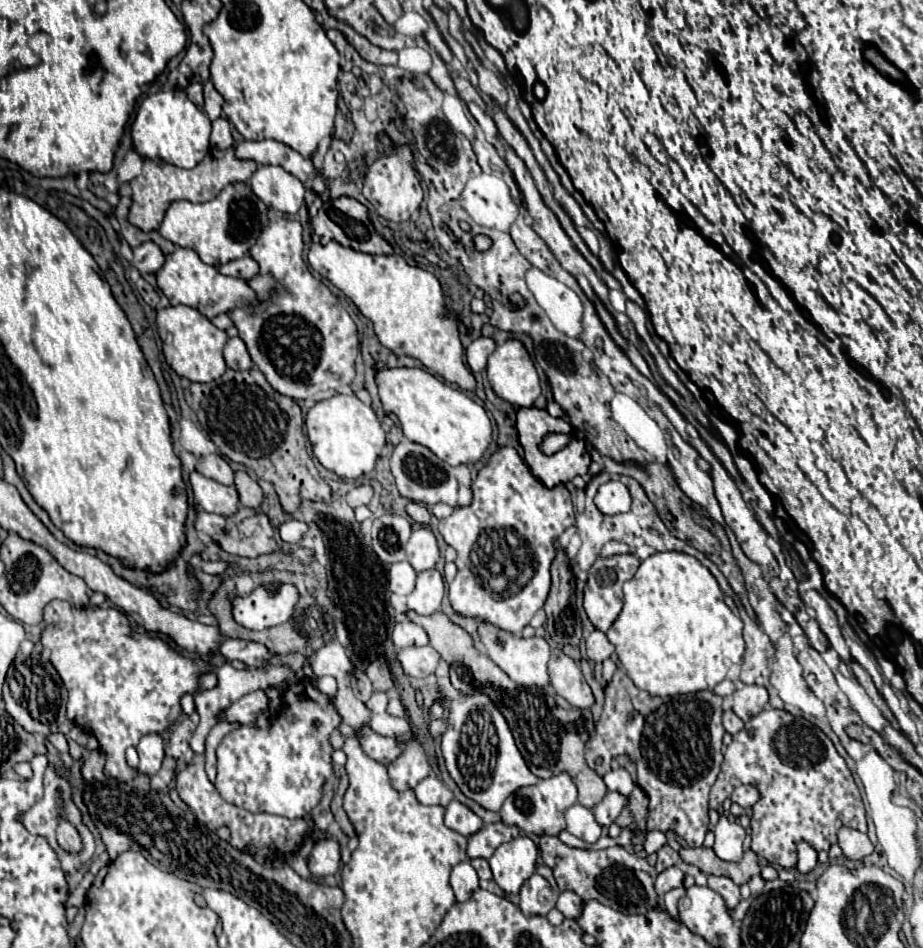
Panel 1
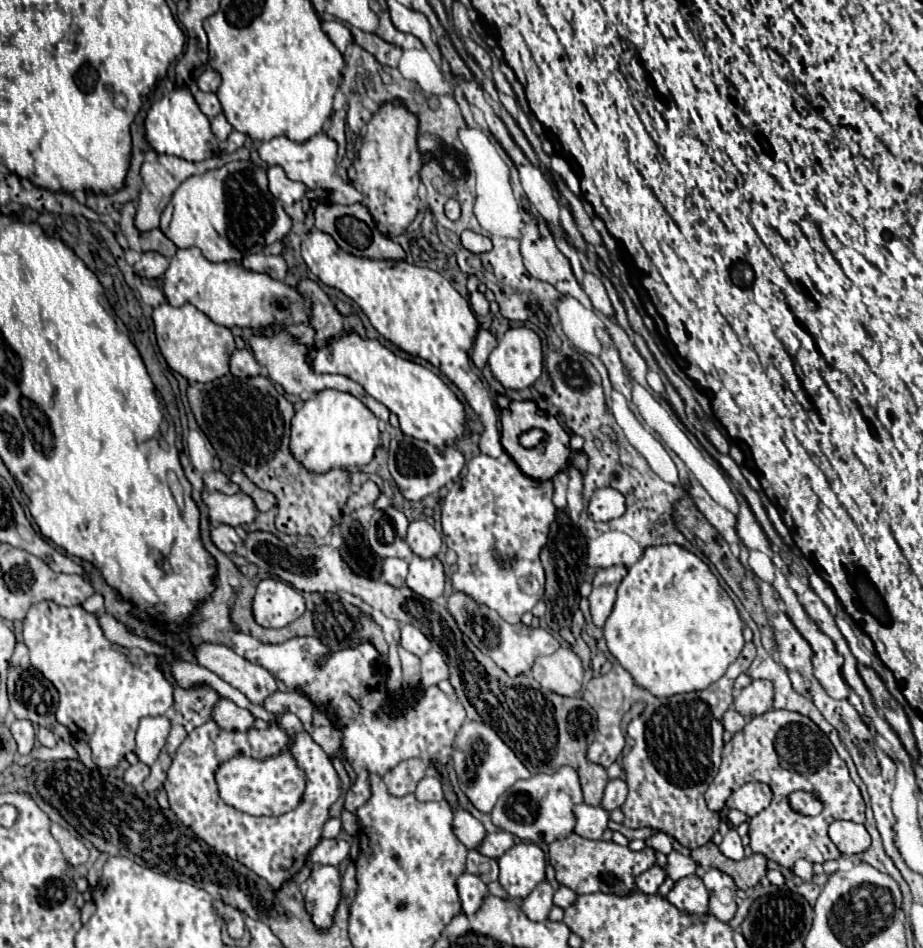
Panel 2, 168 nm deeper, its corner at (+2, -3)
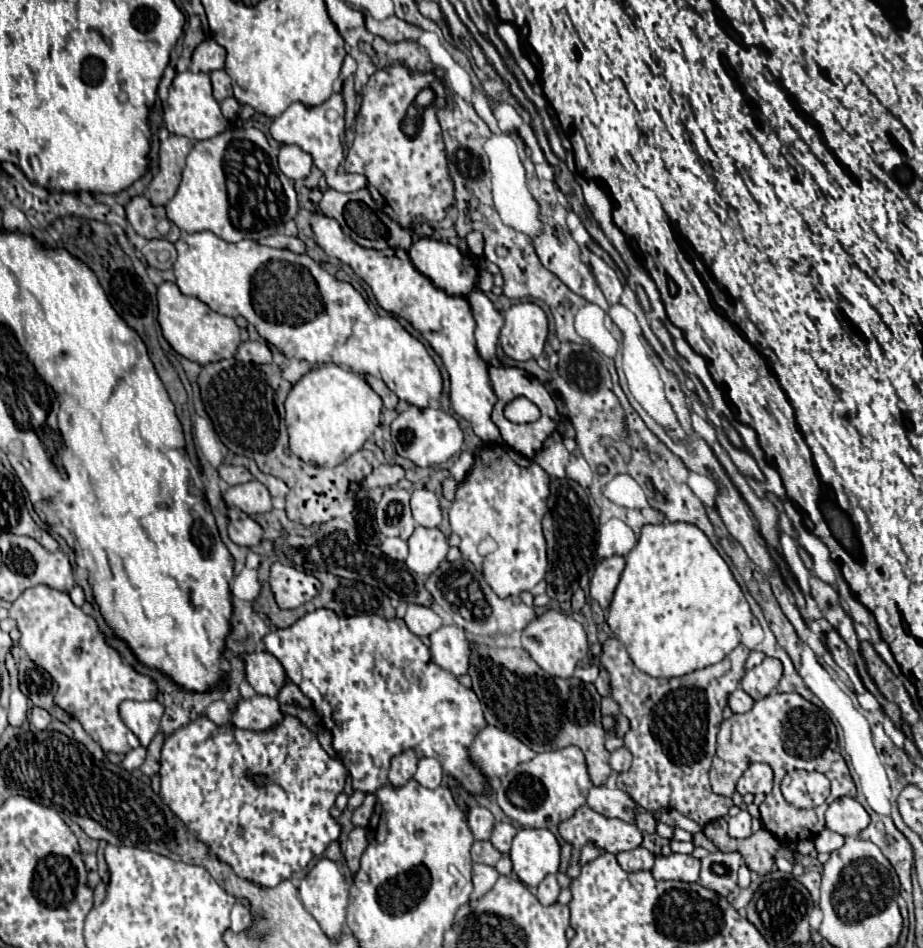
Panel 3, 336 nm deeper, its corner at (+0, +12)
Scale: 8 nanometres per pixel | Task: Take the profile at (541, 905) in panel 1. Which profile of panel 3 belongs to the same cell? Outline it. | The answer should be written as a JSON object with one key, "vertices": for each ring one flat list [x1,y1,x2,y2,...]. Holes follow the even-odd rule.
{"vertices":[[546,876,546,880,542,880,542,884,538,886,538,900,542,906,550,906,558,900,558,894,560,894,560,884,556,880,556,876]]}

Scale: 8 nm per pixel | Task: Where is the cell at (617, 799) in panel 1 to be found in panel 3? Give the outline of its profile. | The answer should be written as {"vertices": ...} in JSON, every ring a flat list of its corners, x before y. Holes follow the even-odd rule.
{"vertices":[[622,746,610,754,610,766,614,772,624,772,626,768,630,768,630,764,632,764,632,754,628,748]]}

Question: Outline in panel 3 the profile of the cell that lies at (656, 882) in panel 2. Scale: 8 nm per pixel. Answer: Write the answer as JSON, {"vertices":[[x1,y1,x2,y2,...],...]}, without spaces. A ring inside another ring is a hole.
{"vertices":[[634,848,634,850,626,850,626,852,618,852,616,860,626,872,650,870,654,866,654,854,648,852,646,848]]}

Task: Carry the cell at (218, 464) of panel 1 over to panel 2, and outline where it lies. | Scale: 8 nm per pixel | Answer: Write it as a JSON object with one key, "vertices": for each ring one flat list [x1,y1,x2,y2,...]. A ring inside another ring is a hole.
{"vertices":[[208,471,208,473,204,473,204,485,210,491,222,491,226,495,238,493,238,487,232,485,232,481,222,471]]}

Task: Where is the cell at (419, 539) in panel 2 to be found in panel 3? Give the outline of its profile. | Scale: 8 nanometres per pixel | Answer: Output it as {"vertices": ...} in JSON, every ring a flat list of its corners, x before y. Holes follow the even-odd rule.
{"vertices":[[426,488,414,490,414,492,412,492,410,506,412,506,414,520,416,520,420,526,434,528,434,526,440,524,440,520,442,520,440,500,438,500,438,496,436,496,434,492,430,492,430,490,426,490]]}

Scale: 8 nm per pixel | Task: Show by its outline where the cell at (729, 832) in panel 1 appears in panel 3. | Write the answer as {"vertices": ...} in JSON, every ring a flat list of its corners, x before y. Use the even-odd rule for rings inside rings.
{"vertices":[[742,810,740,814,732,816,728,820,728,826,730,826,728,832,730,832,730,836,734,836,734,838,746,838,746,836,750,836,752,834,750,822,752,822,752,816,748,814,748,810]]}

